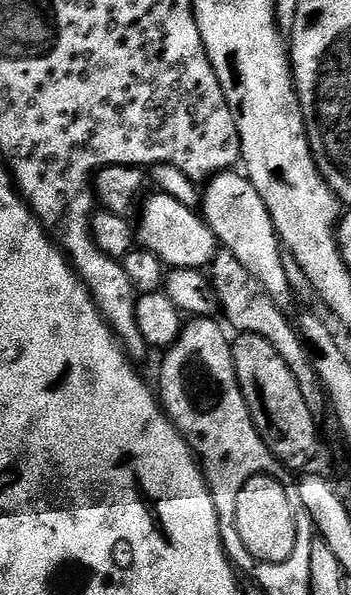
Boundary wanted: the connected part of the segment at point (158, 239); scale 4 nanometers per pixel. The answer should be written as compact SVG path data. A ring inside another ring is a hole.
M171 194L146 195L137 218L137 242L142 249L159 257L164 267L176 270L210 267L217 253L215 233L196 211L194 214L181 199L174 198Z

